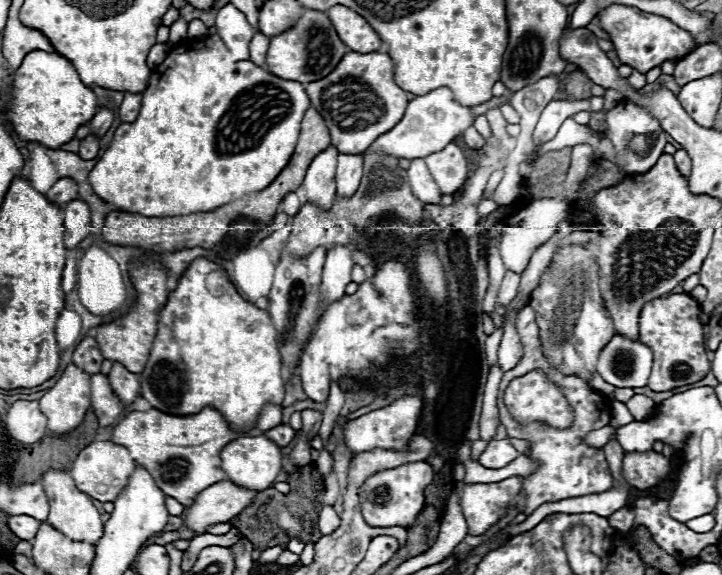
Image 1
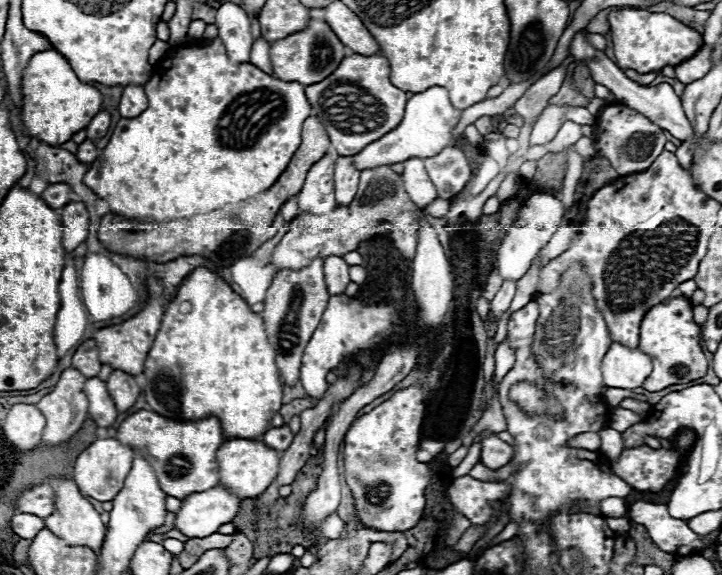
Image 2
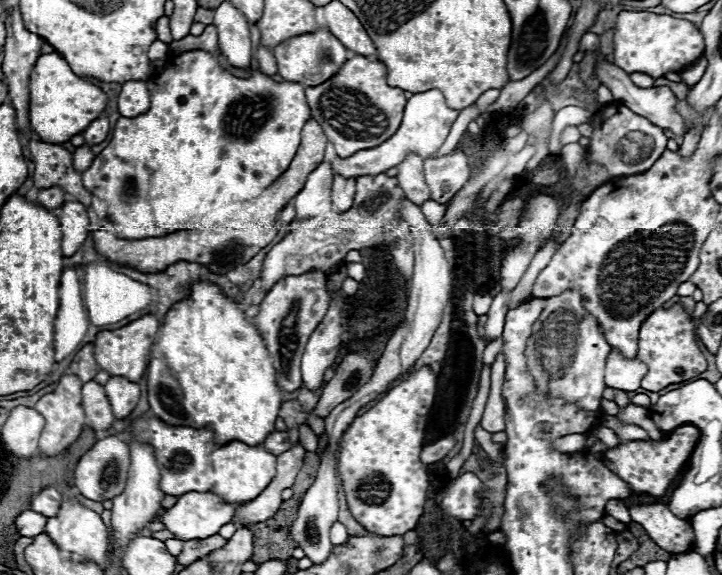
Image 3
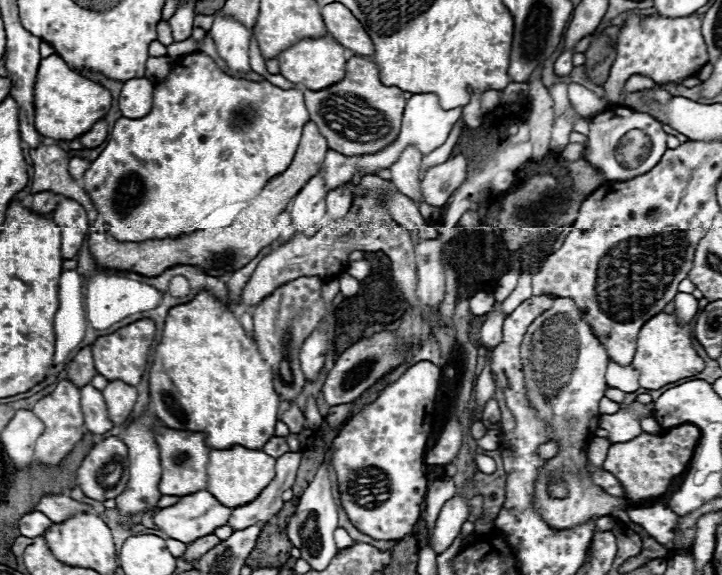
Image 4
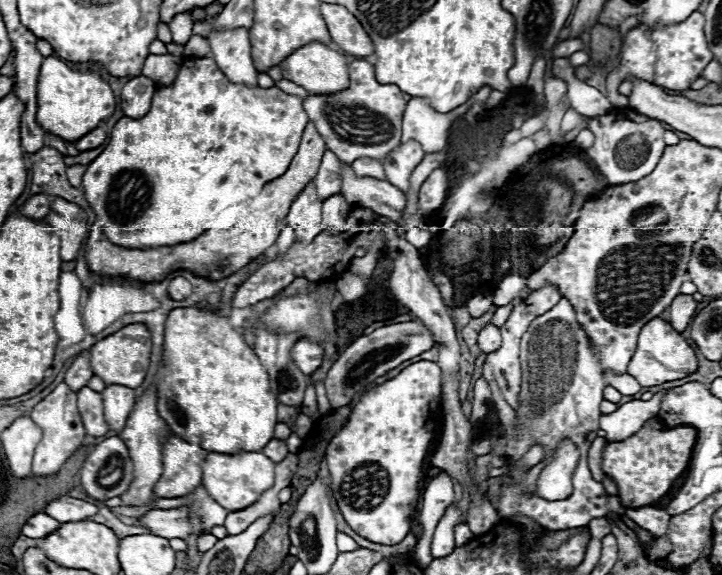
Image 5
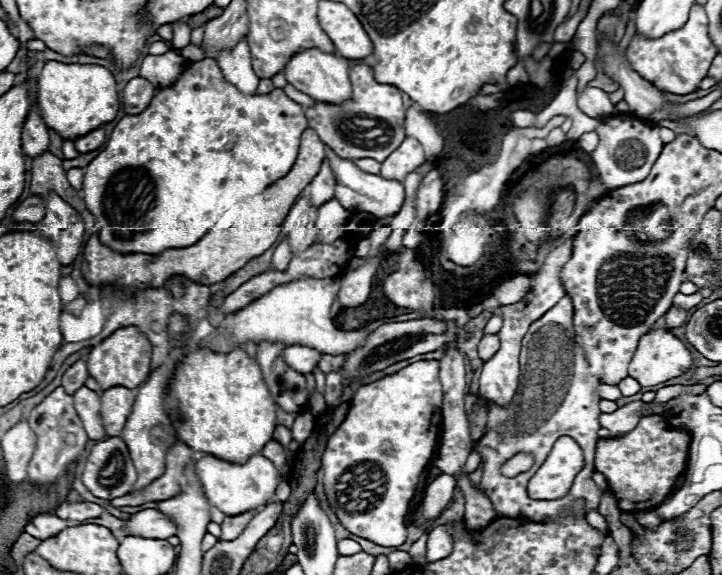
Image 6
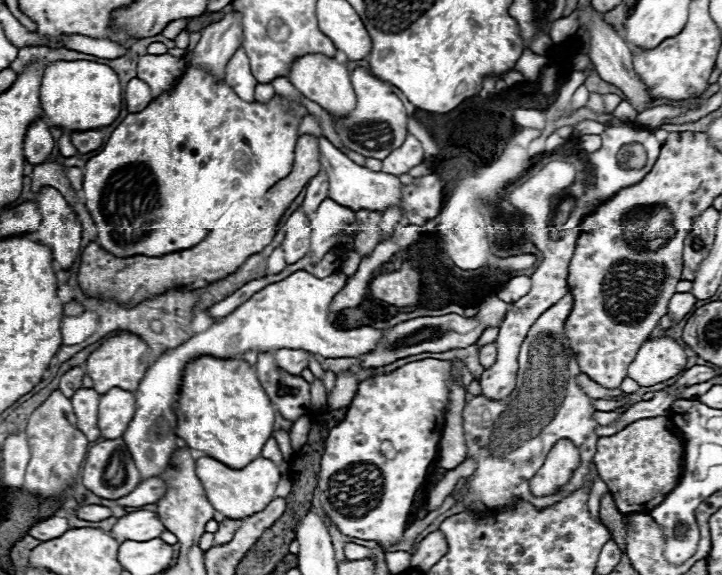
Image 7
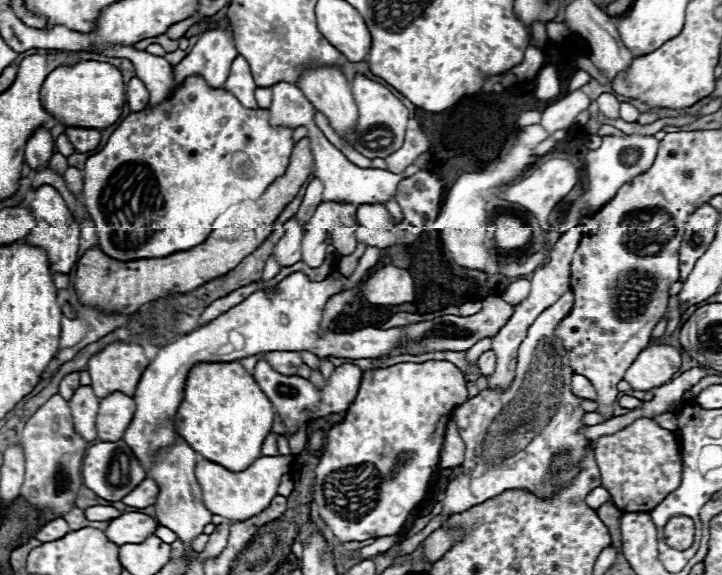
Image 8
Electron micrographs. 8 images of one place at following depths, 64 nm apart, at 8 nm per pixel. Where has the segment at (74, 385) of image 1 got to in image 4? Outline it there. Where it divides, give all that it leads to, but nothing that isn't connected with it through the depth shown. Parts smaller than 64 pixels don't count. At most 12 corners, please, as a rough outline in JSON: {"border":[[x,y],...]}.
{"border":[[60,380],[32,412],[36,462],[58,464],[82,438],[80,388]]}

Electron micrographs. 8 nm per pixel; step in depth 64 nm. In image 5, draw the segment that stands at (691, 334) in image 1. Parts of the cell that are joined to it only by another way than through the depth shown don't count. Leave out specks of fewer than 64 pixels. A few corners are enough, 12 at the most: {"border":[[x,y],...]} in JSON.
{"border":[[654,318],[638,336],[628,372],[650,388],[698,370],[670,322]]}

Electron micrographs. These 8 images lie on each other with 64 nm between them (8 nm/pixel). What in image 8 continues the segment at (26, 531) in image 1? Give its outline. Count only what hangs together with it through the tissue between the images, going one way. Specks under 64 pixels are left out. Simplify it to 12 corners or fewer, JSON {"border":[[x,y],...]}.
{"border":[[54,518],[34,538],[50,542],[70,532],[64,518]]}

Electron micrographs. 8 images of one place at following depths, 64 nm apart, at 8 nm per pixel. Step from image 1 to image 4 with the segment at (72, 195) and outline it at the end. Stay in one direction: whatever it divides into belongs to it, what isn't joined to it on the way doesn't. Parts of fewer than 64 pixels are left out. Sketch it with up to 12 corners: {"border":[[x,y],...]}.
{"border":[[36,192],[30,210],[50,214],[62,196]]}

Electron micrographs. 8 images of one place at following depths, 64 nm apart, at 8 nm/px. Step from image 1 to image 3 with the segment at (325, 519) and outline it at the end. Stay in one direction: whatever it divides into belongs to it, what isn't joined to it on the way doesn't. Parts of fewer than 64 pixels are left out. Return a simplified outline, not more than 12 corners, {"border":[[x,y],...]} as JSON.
{"border":[[334,522],[330,528],[332,544],[348,540],[346,526]]}

